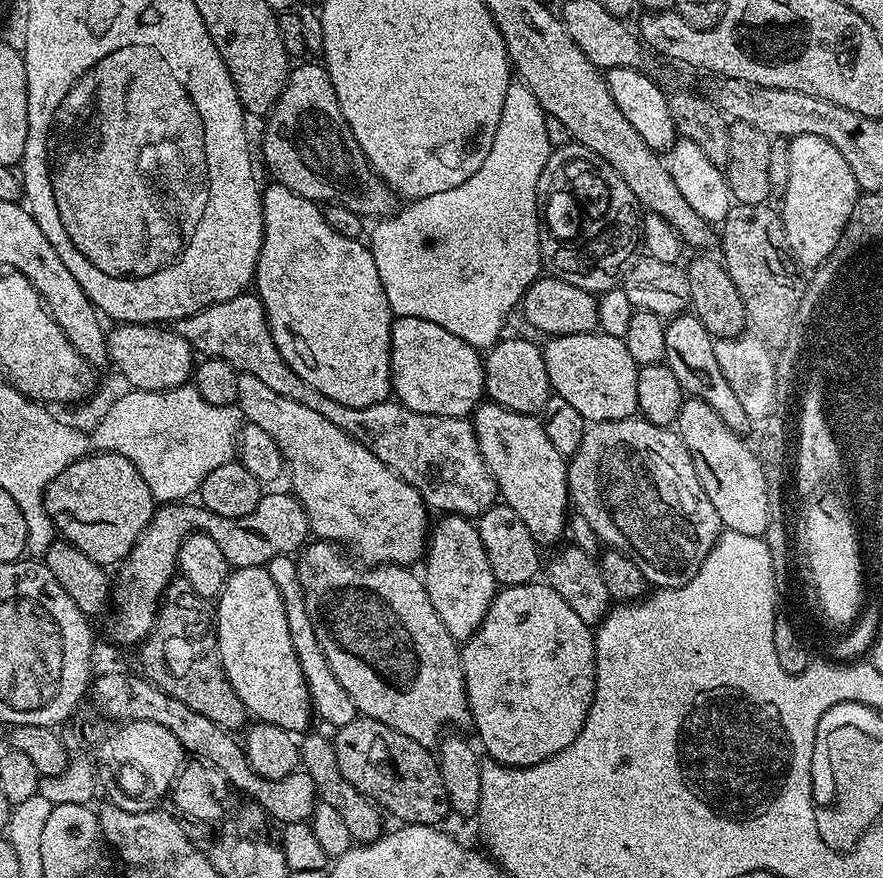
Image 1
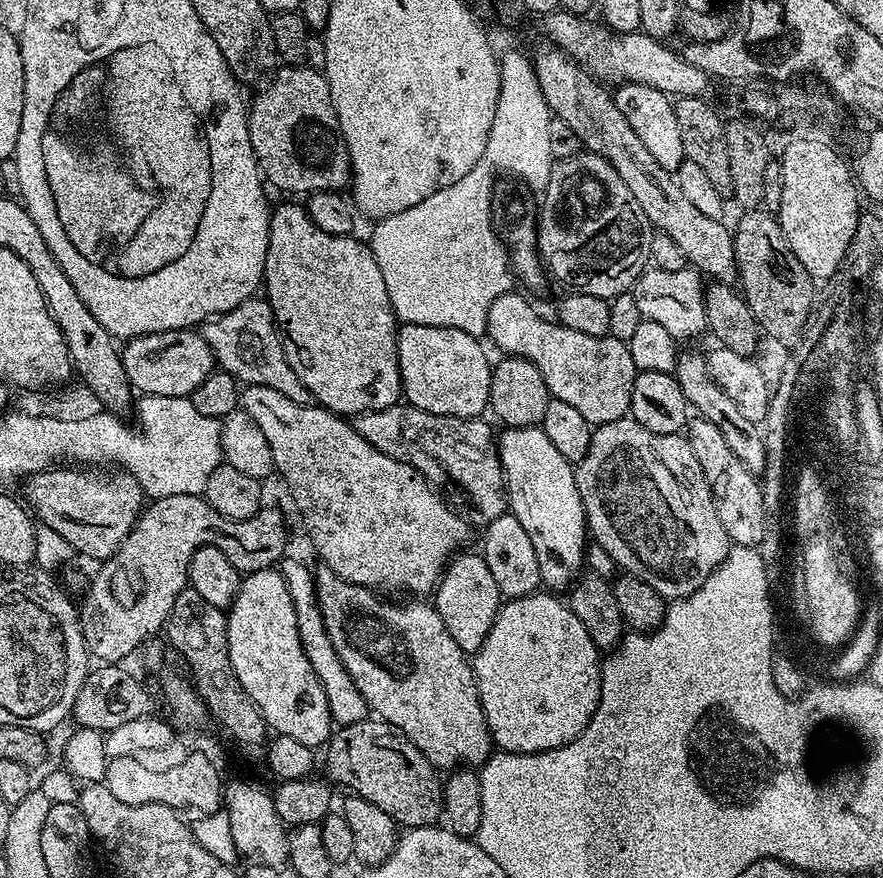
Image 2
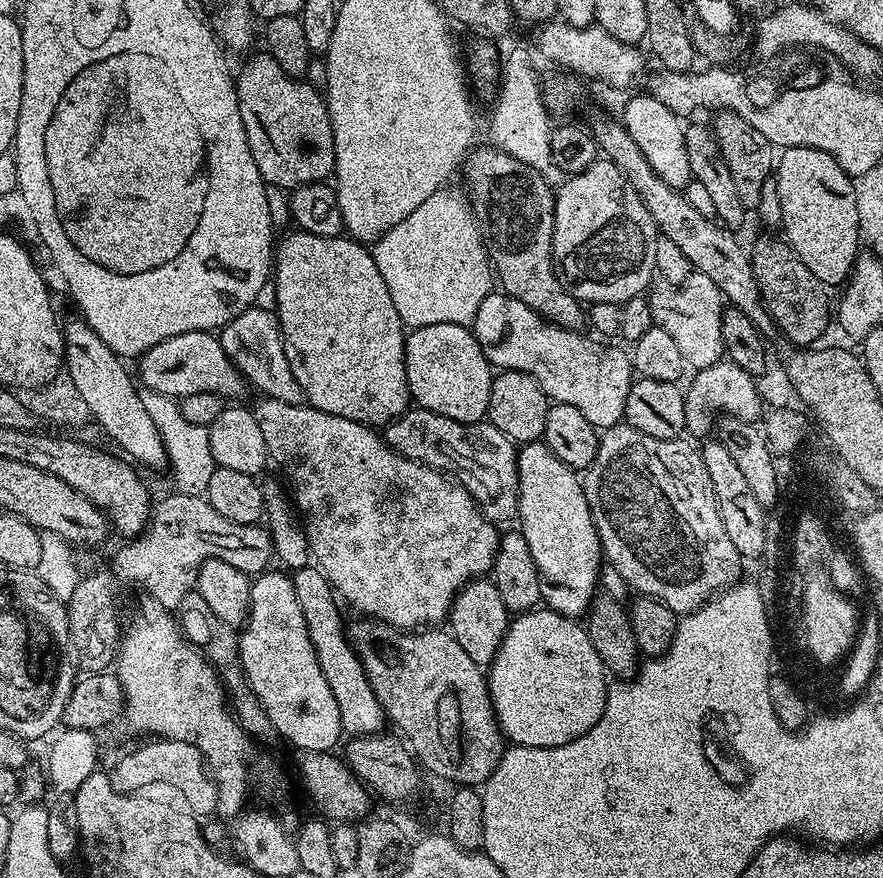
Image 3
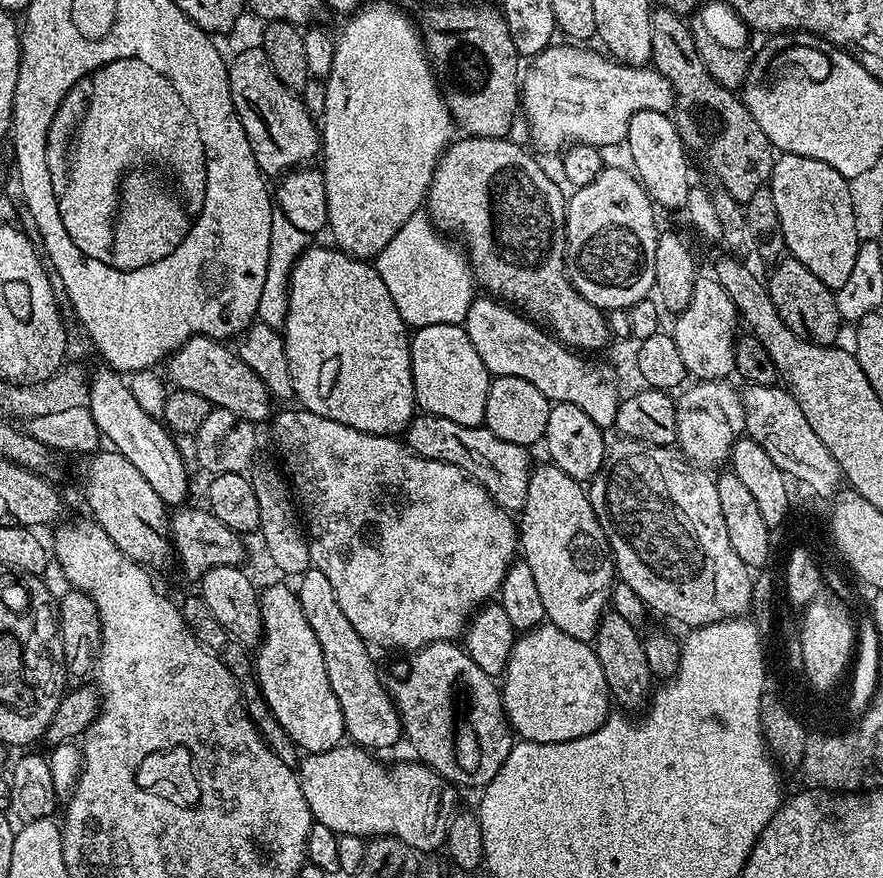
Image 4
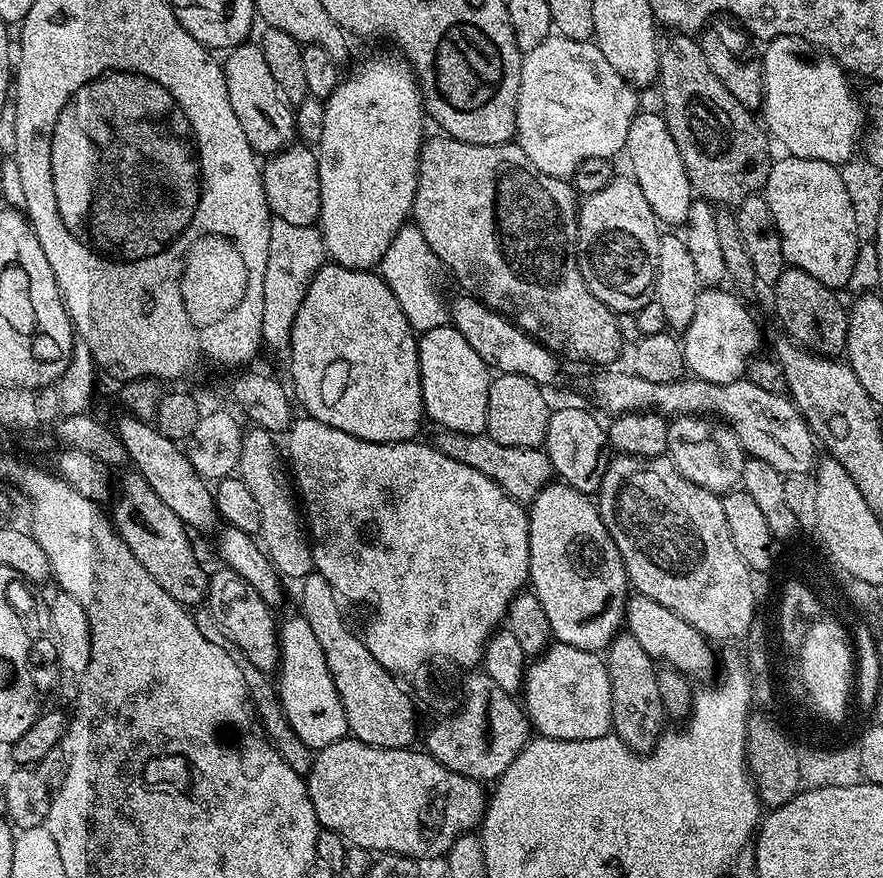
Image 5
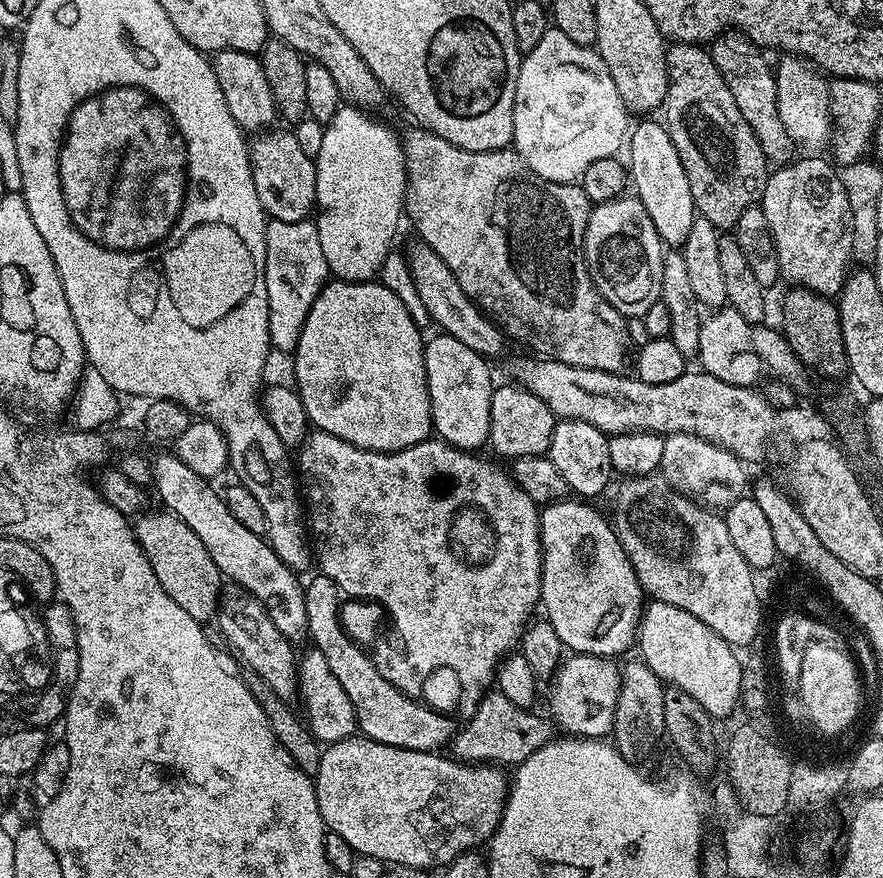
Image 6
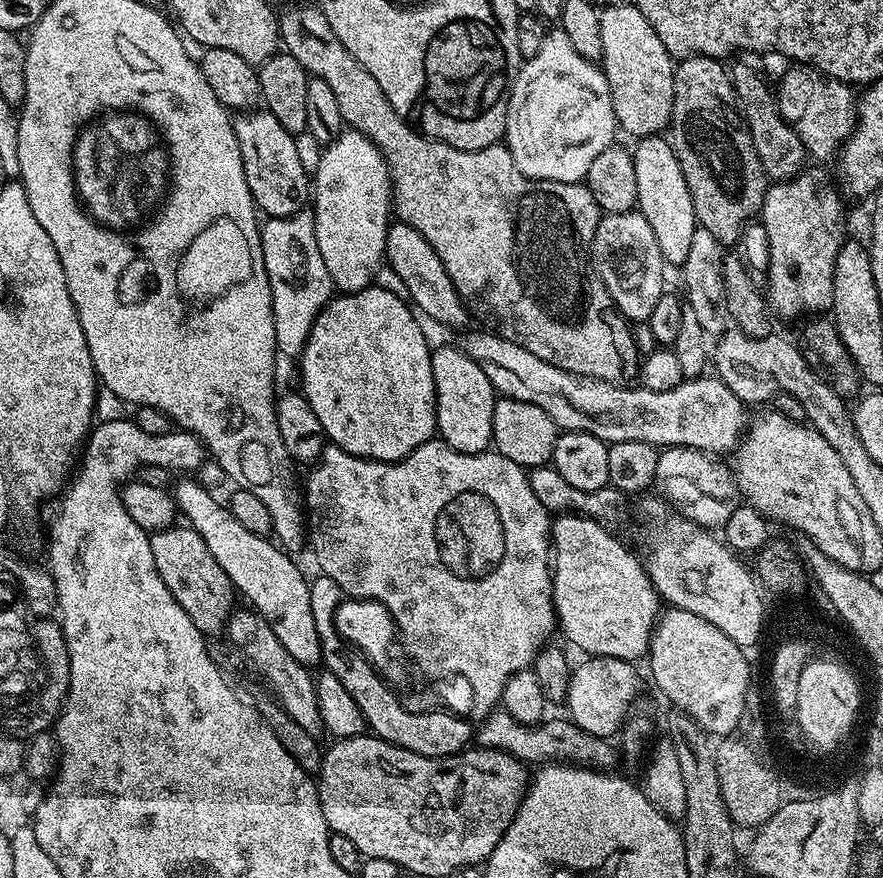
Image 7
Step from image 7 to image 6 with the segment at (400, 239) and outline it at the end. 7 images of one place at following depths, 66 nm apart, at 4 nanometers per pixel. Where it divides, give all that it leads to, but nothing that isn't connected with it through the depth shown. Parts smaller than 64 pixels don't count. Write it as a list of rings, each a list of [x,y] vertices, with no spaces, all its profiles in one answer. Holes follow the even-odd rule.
[[[415,242],[406,251],[406,259],[408,261],[408,268],[412,275],[414,286],[418,290],[418,296],[422,298],[422,304],[426,306],[431,323],[437,324],[439,331],[445,336],[453,336],[458,338],[458,342],[463,342],[465,346],[470,346],[470,350],[474,350],[477,354],[485,358],[493,358],[500,351],[503,350],[504,344],[506,345],[506,337],[489,316],[485,316],[480,308],[474,301],[466,295],[462,290],[462,286],[458,286],[458,282],[454,278],[454,274],[450,270],[450,266],[446,266],[442,262],[442,258],[438,258],[438,254],[434,254],[434,250],[430,250],[430,246],[423,242]]]

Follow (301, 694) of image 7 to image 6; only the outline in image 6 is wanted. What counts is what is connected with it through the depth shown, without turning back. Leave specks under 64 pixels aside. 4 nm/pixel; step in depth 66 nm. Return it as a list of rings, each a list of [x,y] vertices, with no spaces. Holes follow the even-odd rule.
[[[225,587],[218,605],[219,620],[220,632],[229,644],[227,647],[238,657],[239,663],[247,671],[264,679],[266,686],[270,686],[270,690],[274,690],[278,698],[291,701],[298,692],[298,652],[292,649],[295,648],[293,641],[288,640],[282,630],[274,626],[274,622],[270,622],[270,614],[264,609],[262,602],[258,602],[258,598],[254,598],[254,594],[250,594],[245,588]]]

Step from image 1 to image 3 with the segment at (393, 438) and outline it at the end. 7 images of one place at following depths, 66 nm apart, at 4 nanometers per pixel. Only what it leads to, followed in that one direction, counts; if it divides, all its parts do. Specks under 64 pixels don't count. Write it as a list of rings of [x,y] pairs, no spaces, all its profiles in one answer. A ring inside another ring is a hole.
[[[257,306],[247,308],[238,314],[238,318],[219,329],[218,339],[230,362],[234,362],[245,381],[251,387],[253,384],[260,394],[278,402],[305,403],[302,386],[298,386],[298,378],[294,378],[294,370],[290,370],[290,362],[284,353],[284,335],[280,332],[280,317],[275,311]],[[419,406],[409,407],[400,419],[383,425],[382,435],[388,447],[419,464],[439,468],[451,474],[471,494],[472,501],[487,520],[501,522],[520,510],[517,445],[493,424],[463,424],[454,418],[434,414]]]

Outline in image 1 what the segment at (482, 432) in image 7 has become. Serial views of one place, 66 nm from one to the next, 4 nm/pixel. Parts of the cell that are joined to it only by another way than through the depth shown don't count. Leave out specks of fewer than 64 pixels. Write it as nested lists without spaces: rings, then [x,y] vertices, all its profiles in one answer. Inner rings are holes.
[[[397,316],[392,321],[392,391],[399,403],[418,414],[467,417],[475,413],[477,404],[481,403],[485,395],[484,361],[481,353],[462,342],[462,338],[450,334],[450,330],[434,326],[434,322]]]

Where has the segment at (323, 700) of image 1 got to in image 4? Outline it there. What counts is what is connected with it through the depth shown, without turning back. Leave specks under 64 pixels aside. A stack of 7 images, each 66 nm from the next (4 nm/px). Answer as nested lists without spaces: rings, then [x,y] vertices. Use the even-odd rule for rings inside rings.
[[[313,567],[300,575],[297,584],[300,585],[295,585],[294,591],[298,602],[302,602],[302,614],[306,614],[306,622],[310,622],[310,630],[314,630],[318,646],[322,646],[326,678],[330,678],[334,698],[338,698],[338,706],[342,706],[342,722],[347,739],[365,750],[394,747],[402,740],[400,712],[384,686],[381,673],[376,673],[376,664],[368,653],[369,645],[358,634],[358,630],[350,626],[350,618],[342,614],[334,586],[330,586],[322,570]]]

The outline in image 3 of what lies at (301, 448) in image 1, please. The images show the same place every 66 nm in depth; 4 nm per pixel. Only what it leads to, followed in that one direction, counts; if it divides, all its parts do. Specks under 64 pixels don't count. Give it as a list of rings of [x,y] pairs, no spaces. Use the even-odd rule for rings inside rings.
[[[260,398],[260,401],[254,404],[254,411],[258,427],[262,429],[262,438],[266,438],[266,450],[271,463],[273,465],[281,464],[284,467],[284,472],[288,475],[289,482],[292,483],[293,493],[291,492],[291,495],[294,497],[295,507],[298,509],[299,515],[301,512],[308,519],[308,524],[306,523],[308,546],[315,567],[319,568],[324,573],[324,577],[332,583],[339,599],[345,605],[348,603],[350,607],[357,608],[360,611],[357,613],[361,617],[380,620],[384,624],[389,624],[391,628],[401,630],[420,630],[425,626],[439,625],[452,609],[452,599],[456,597],[456,593],[469,580],[491,573],[492,560],[496,557],[501,533],[496,532],[497,525],[493,521],[487,520],[480,513],[480,509],[472,501],[471,494],[455,479],[445,475],[441,469],[414,462],[403,456],[401,452],[389,448],[383,435],[375,427],[359,424],[350,418],[338,418],[334,414],[326,414],[307,403],[291,404],[290,402]]]

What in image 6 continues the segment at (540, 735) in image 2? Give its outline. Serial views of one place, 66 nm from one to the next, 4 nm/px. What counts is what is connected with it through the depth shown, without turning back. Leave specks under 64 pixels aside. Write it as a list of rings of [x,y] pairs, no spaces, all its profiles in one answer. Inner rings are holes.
[[[583,654],[569,655],[557,668],[551,684],[550,716],[559,727],[561,724],[568,731],[565,733],[575,734],[580,738],[604,738],[611,733],[616,699],[620,689],[620,670],[611,659]]]

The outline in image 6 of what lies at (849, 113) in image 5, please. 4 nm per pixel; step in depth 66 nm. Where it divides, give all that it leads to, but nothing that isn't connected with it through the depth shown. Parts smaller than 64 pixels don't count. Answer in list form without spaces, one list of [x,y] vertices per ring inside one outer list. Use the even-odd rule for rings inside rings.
[[[788,54],[780,59],[775,73],[779,117],[793,143],[818,150],[816,148],[825,145],[832,133],[827,79],[801,57]]]

